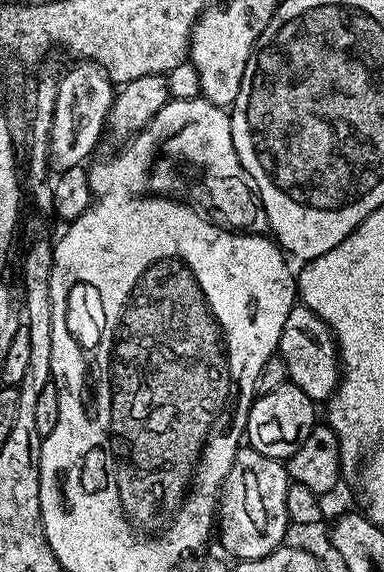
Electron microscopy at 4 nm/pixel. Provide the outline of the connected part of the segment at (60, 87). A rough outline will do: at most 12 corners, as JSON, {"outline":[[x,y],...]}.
{"outline":[[97,63],[58,78],[49,165],[82,166],[115,84]]}

